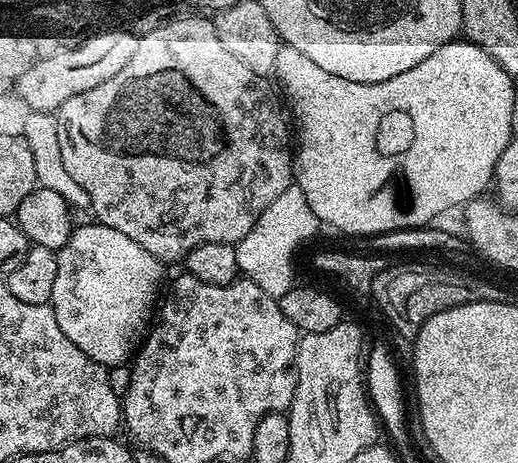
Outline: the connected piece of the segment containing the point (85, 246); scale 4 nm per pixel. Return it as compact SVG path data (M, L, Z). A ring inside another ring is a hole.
M101 224L76 227L70 231L68 244L57 251L56 285L52 288L49 305L56 312L56 324L60 324L64 336L101 366L123 365L141 345L156 312L162 291L163 263L144 251L134 240L128 240L124 232Z

